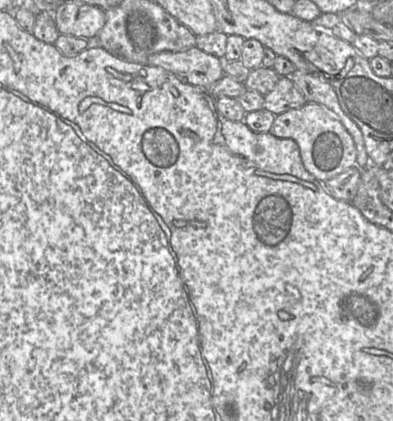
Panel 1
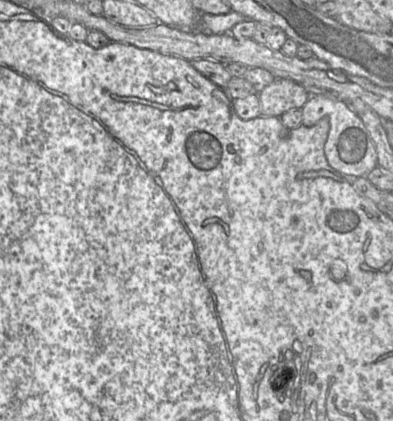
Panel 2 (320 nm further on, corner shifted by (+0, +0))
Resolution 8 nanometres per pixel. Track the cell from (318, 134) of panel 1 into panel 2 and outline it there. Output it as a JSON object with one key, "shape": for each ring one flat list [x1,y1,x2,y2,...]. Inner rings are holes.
{"shape":[[310,96,301,108,302,125,311,127,324,117,329,119,329,133,324,145,328,164,336,171,350,176,367,176,377,167,377,152,371,136,360,117,343,101,325,96]]}

